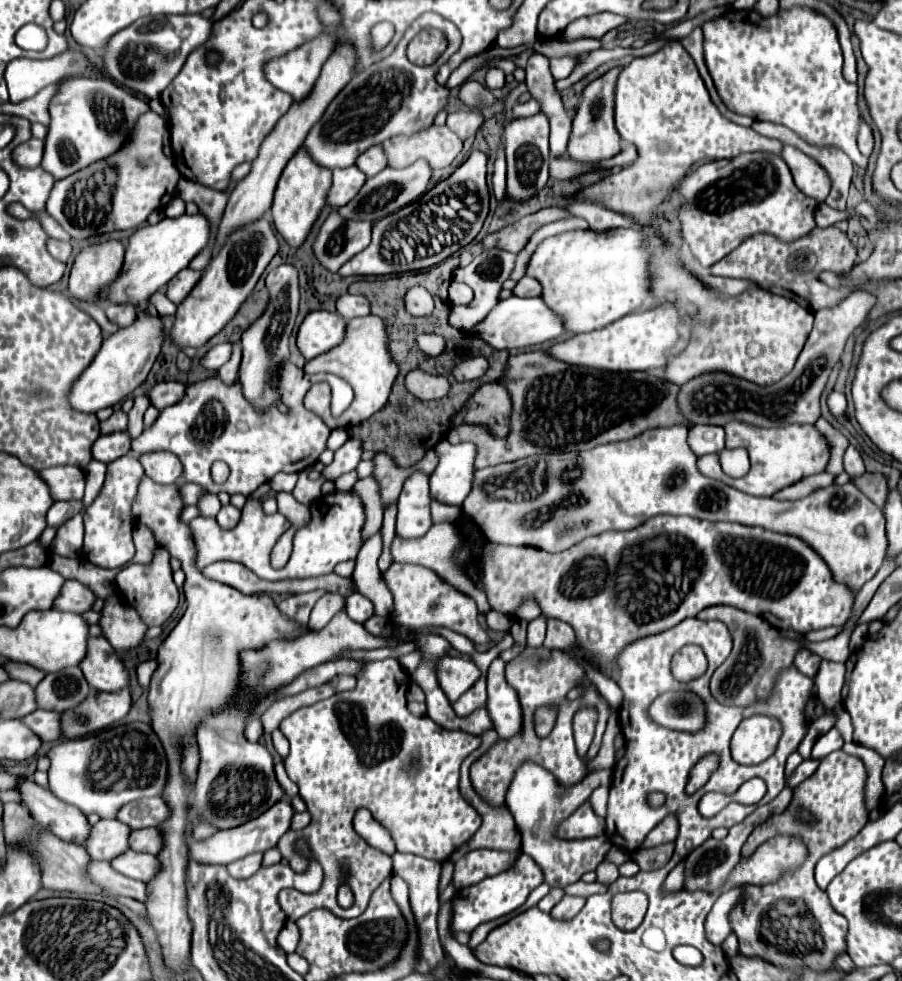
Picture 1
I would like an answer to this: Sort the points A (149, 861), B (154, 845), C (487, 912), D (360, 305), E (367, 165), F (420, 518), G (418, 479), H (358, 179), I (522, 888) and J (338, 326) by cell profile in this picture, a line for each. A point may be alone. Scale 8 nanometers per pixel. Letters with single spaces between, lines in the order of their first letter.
A
B
C I
D
E
F G
H
J

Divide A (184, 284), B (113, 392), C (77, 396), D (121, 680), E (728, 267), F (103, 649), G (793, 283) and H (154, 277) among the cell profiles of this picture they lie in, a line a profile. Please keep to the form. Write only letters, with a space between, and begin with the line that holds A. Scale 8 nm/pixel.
A
B C
D F
E G
H

